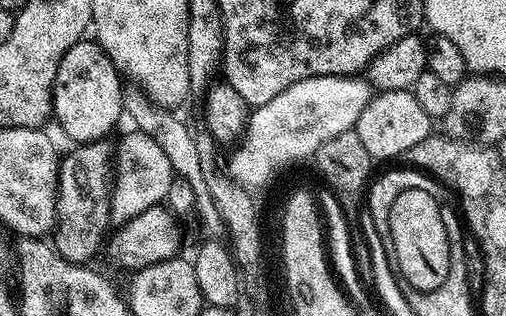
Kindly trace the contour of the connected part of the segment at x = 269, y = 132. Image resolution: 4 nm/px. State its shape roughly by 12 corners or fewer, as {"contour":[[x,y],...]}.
{"contour":[[295,81],[252,108],[227,175],[257,193],[354,130],[375,88]]}

